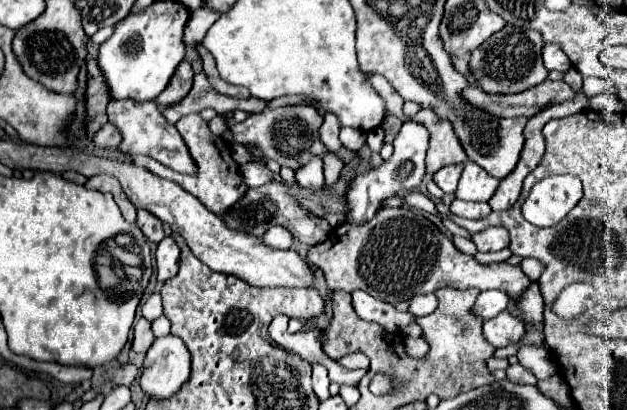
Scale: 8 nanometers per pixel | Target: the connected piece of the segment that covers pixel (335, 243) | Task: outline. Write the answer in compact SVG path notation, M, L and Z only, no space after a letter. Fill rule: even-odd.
M385 207L379 209L377 215L363 225L355 225L355 223L343 223L331 229L329 237L319 243L313 245L309 249L309 263L323 269L325 279L329 289L343 289L343 291L355 291L355 289L363 289L369 295L373 295L379 301L387 301L387 303L397 303L403 299L411 299L413 295L419 293L433 293L437 287L455 287L455 289L469 289L475 287L479 291L487 291L487 289L499 289L505 291L511 297L511 303L507 307L507 311L511 315L521 317L519 311L519 299L523 295L523 291L533 283L521 269L521 265L509 265L505 263L489 263L489 265L479 265L471 255L461 253L449 237L445 237L419 209L415 207Z

